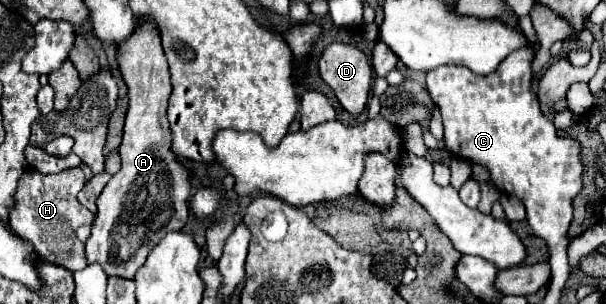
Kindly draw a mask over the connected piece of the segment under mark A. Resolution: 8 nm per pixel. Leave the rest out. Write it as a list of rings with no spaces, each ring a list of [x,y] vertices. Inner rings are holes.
[[[143,23],[143,27],[135,29],[135,35],[119,49],[117,61],[129,89],[129,109],[119,147],[121,171],[111,177],[97,199],[97,215],[85,253],[87,263],[99,263],[107,275],[133,279],[139,267],[143,267],[151,247],[155,247],[167,231],[185,227],[189,219],[187,199],[191,195],[191,179],[189,169],[179,163],[171,151],[171,131],[165,117],[171,95],[169,67],[159,43],[159,33],[151,23]],[[159,193],[165,195],[161,201],[157,199]]]

